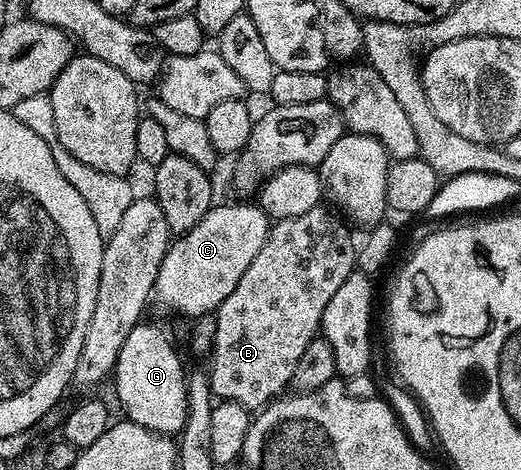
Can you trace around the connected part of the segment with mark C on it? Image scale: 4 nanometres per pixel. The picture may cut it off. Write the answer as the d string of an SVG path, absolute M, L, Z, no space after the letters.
M212 204L211 209L187 233L176 236L171 244L167 246L167 254L157 271L155 280L155 292L153 294L154 304L159 304L167 313L184 313L187 317L206 318L214 314L233 295L233 287L241 283L241 275L245 275L249 263L257 259L257 251L265 247L265 239L269 232L269 218L258 204L251 205L219 205Z

